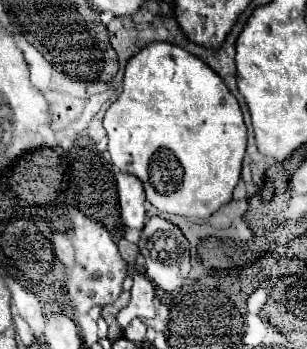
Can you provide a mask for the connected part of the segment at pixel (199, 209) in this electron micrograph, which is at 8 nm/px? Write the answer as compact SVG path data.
M154 41L130 57L124 71L124 89L104 117L110 137L108 151L112 163L126 173L134 173L146 191L146 199L160 211L194 217L204 221L218 207L232 201L232 191L240 179L242 157L246 151L246 127L238 101L228 93L222 77L186 49Z

